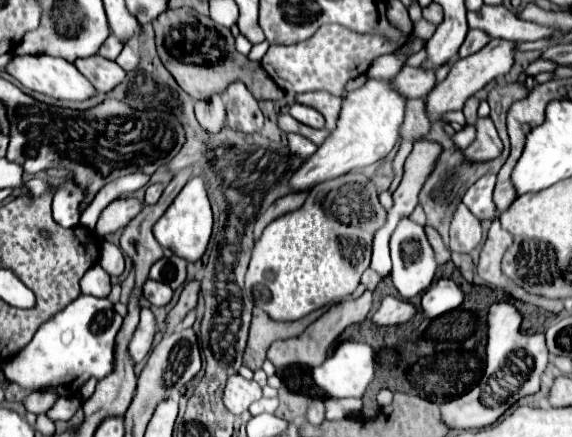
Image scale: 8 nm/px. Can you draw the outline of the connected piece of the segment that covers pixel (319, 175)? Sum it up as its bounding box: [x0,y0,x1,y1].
[290,79,406,193]

